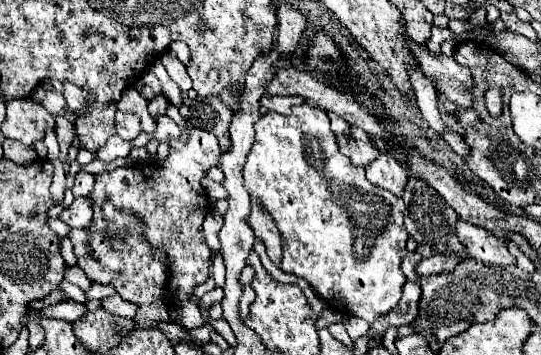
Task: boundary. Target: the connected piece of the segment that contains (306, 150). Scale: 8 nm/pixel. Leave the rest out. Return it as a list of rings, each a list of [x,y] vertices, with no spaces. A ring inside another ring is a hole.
[[[303,103],[295,105],[291,115],[271,111],[263,115],[255,123],[255,143],[243,165],[243,179],[249,195],[263,201],[281,231],[281,269],[285,273],[295,273],[309,281],[331,308],[346,311],[347,307],[349,313],[361,319],[375,319],[399,303],[405,285],[401,259],[407,255],[405,243],[409,239],[403,227],[403,199],[371,185],[365,179],[365,169],[339,151],[323,109]]]

